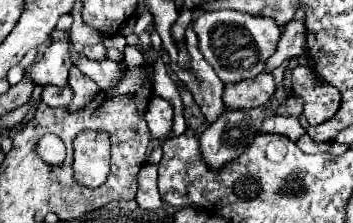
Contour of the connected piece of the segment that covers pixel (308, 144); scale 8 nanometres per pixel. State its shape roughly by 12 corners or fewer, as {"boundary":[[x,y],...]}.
{"boundary":[[305,134],[297,146],[305,154],[327,152],[333,142],[315,142]]}

